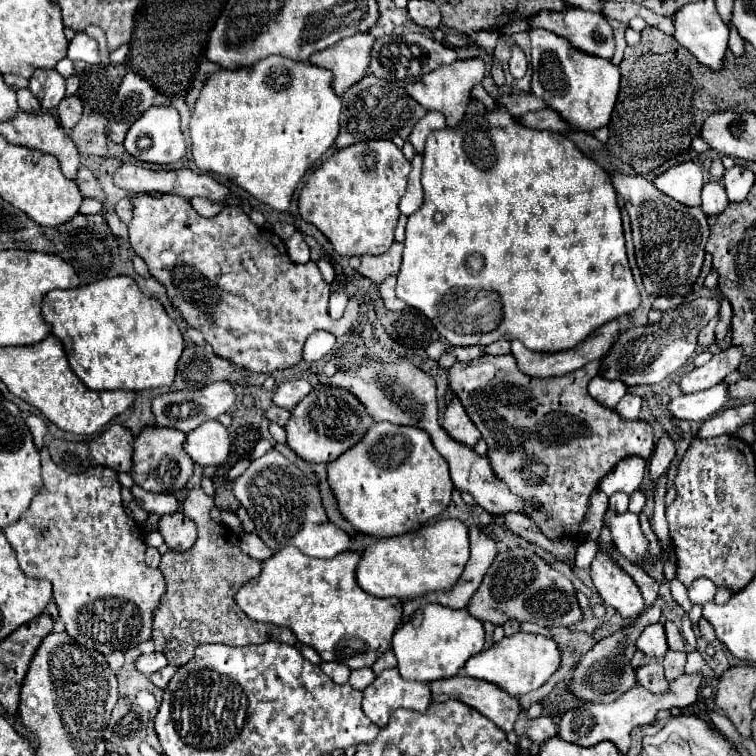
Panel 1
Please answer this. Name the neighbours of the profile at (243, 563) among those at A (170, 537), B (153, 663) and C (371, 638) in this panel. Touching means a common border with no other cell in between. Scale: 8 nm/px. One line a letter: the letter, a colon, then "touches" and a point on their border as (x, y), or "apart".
A: touches (196, 534)
B: touches (163, 656)
C: touches (258, 620)

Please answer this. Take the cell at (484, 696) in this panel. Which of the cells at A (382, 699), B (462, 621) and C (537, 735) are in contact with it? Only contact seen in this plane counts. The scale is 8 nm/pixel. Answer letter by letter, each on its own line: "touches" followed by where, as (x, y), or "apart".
A: touches (429, 692)
B: touches (445, 677)
C: touches (515, 719)

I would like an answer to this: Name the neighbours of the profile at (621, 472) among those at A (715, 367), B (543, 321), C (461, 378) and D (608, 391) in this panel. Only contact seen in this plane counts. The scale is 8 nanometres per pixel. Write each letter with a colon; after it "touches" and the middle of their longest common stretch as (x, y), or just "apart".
A: apart
B: apart
C: touches (621, 461)
D: apart

